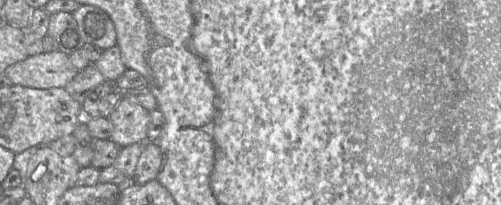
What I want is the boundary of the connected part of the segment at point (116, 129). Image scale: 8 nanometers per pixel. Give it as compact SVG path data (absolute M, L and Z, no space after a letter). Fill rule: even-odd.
M122 95L114 111L108 117L111 124L110 140L122 148L145 143L148 140L150 112Z

